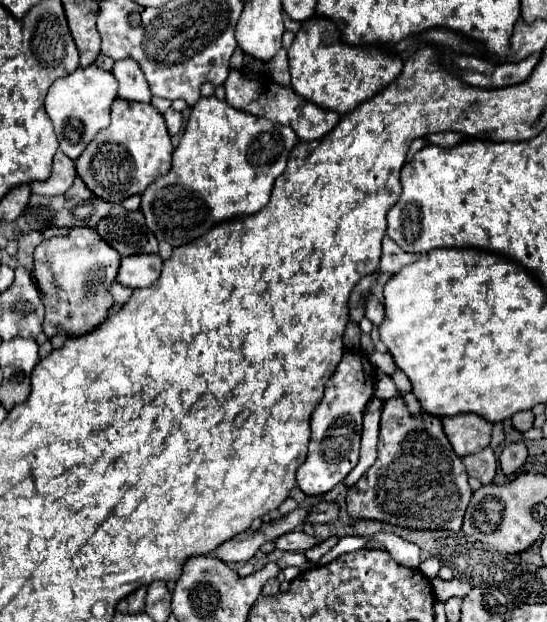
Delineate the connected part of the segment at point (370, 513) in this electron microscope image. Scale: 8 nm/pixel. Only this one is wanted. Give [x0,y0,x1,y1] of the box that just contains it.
[347,398,473,530]

